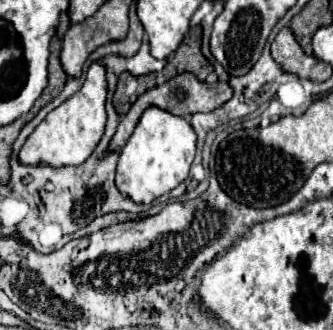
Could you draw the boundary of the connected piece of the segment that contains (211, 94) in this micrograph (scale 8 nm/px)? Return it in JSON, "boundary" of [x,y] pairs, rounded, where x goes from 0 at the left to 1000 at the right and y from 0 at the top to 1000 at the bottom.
{"boundary":[[[571,218],[535,224],[535,230],[511,236],[505,248],[438,273],[438,279],[396,315],[396,327],[384,333],[384,345],[372,345],[372,352],[360,358],[354,394],[348,394],[348,406],[342,406],[336,430],[330,430],[330,455],[360,455],[360,448],[384,430],[390,406],[402,400],[402,382],[414,376],[426,339],[432,339],[444,321],[480,321],[480,327],[492,327],[492,333],[505,333],[505,339],[517,339],[517,345],[535,345],[535,352],[577,352],[577,345],[589,345],[589,339],[631,339],[631,333],[667,321],[673,309],[685,309],[685,297],[697,297],[697,261],[691,261],[685,248],[643,242],[643,248],[625,255],[625,248],[595,242],[595,236],[589,236],[583,224],[571,224]]]}

